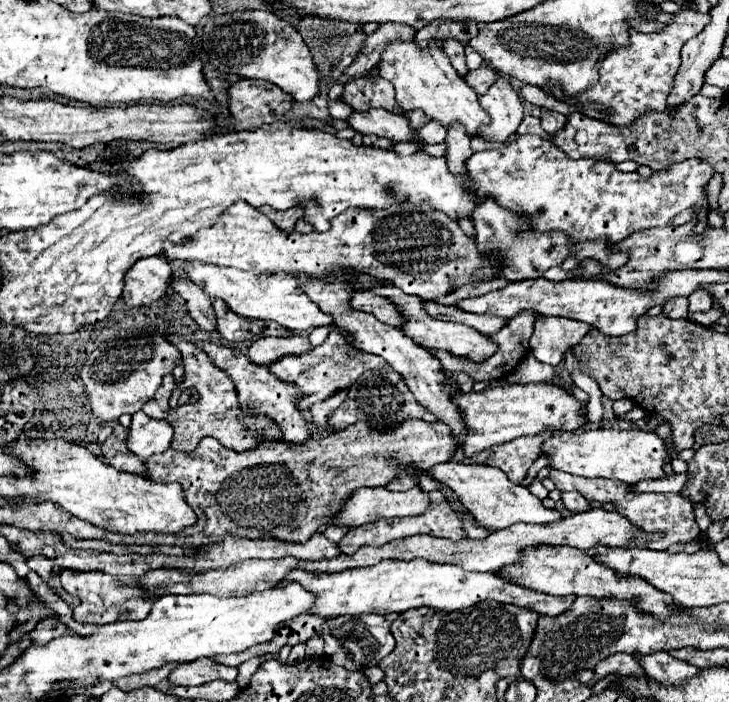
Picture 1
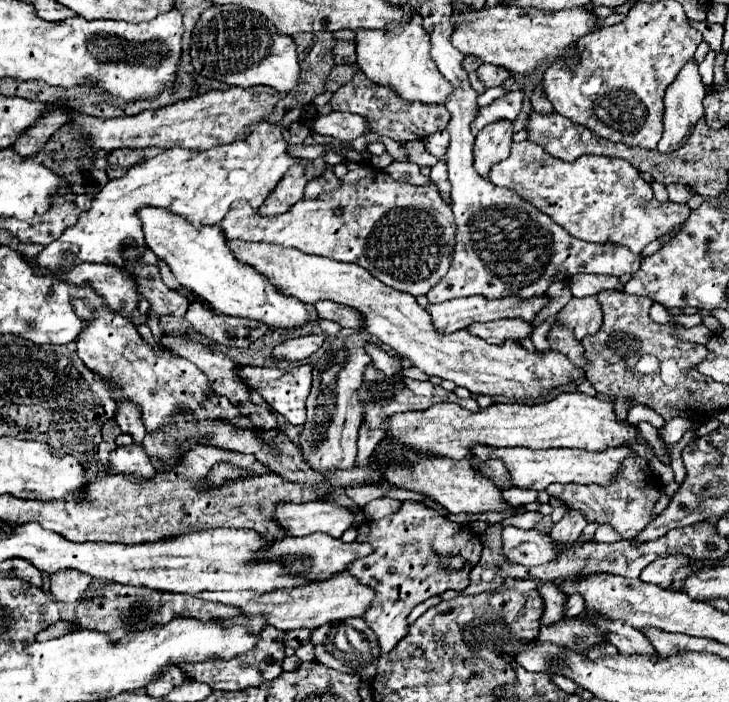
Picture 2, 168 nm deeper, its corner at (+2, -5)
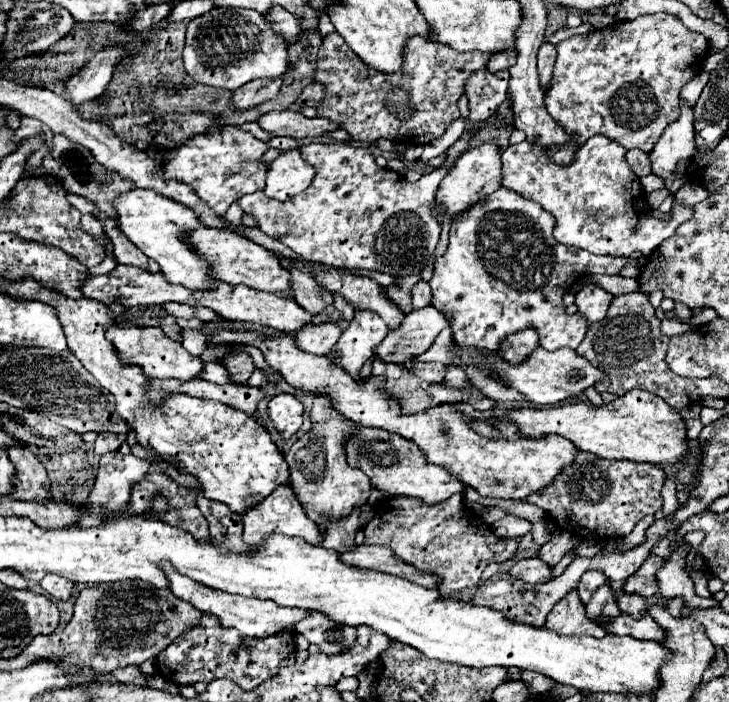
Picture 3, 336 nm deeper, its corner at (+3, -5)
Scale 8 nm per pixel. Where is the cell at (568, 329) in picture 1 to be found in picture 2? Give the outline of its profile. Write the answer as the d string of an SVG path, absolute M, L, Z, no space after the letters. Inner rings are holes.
M596 296L572 298L558 314L556 324L562 324L572 330L574 338L580 342L586 336L598 332L603 324L603 312L598 306Z

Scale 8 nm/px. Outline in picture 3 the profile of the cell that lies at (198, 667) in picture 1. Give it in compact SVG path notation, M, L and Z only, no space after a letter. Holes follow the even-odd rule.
M127 666L127 668L117 668L111 672L113 682L121 682L121 684L137 684L137 686L145 686L145 676L139 672L137 666Z

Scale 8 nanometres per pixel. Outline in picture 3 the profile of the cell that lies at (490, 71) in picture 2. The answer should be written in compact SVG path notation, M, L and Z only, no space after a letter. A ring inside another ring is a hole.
M513 50L513 52L497 52L497 56L491 56L491 58L489 58L487 70L491 70L491 72L505 70L505 68L513 66L515 58L517 58L517 50Z

